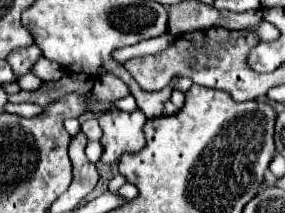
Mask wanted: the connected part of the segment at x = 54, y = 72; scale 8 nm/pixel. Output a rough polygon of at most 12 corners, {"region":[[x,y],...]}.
{"region":[[46,57],[32,69],[44,81],[58,81],[64,69]]}

